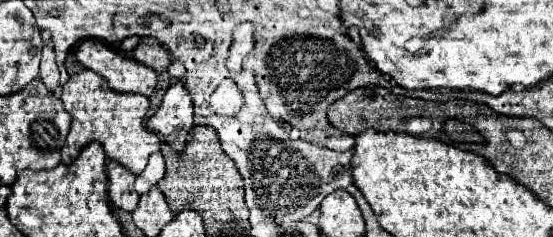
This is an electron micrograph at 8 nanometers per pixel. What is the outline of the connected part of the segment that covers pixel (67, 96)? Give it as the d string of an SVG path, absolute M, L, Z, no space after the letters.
M85 69L77 75L71 75L61 89L61 101L65 111L71 115L71 131L61 149L65 165L73 163L87 143L99 141L109 159L121 163L133 175L139 175L145 169L147 159L161 147L161 139L145 125L149 99L145 95L121 95L111 91L107 81L93 71Z

